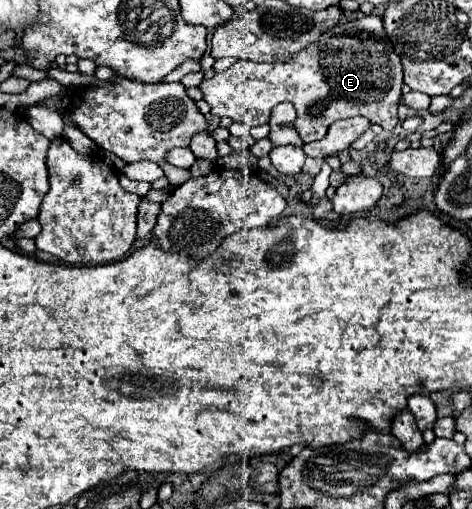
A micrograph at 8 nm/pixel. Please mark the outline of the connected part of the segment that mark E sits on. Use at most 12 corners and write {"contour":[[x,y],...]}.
{"contour":[[382,16],[198,88],[250,128],[288,100],[304,142],[364,116],[394,130],[402,64]]}

